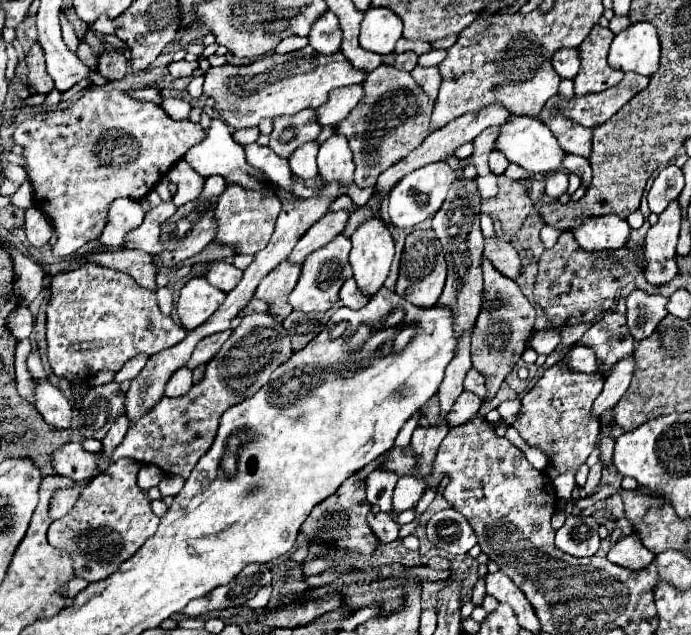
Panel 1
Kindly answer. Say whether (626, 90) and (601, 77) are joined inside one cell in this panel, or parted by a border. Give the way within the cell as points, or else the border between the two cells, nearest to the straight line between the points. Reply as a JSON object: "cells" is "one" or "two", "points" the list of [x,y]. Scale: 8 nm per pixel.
{"cells":"two","points":[[575,97],[584,97],[588,94],[600,93],[608,90],[608,88],[613,88],[620,84],[624,73]]}

